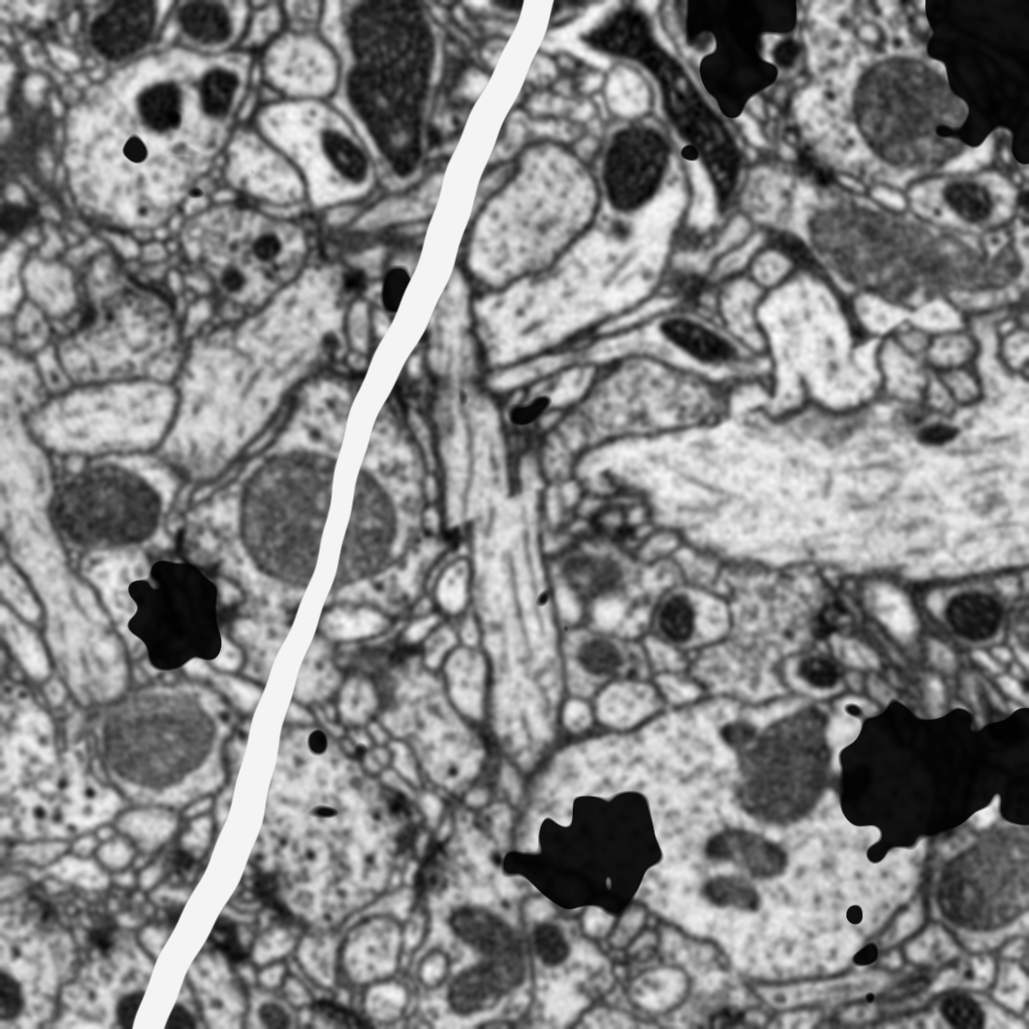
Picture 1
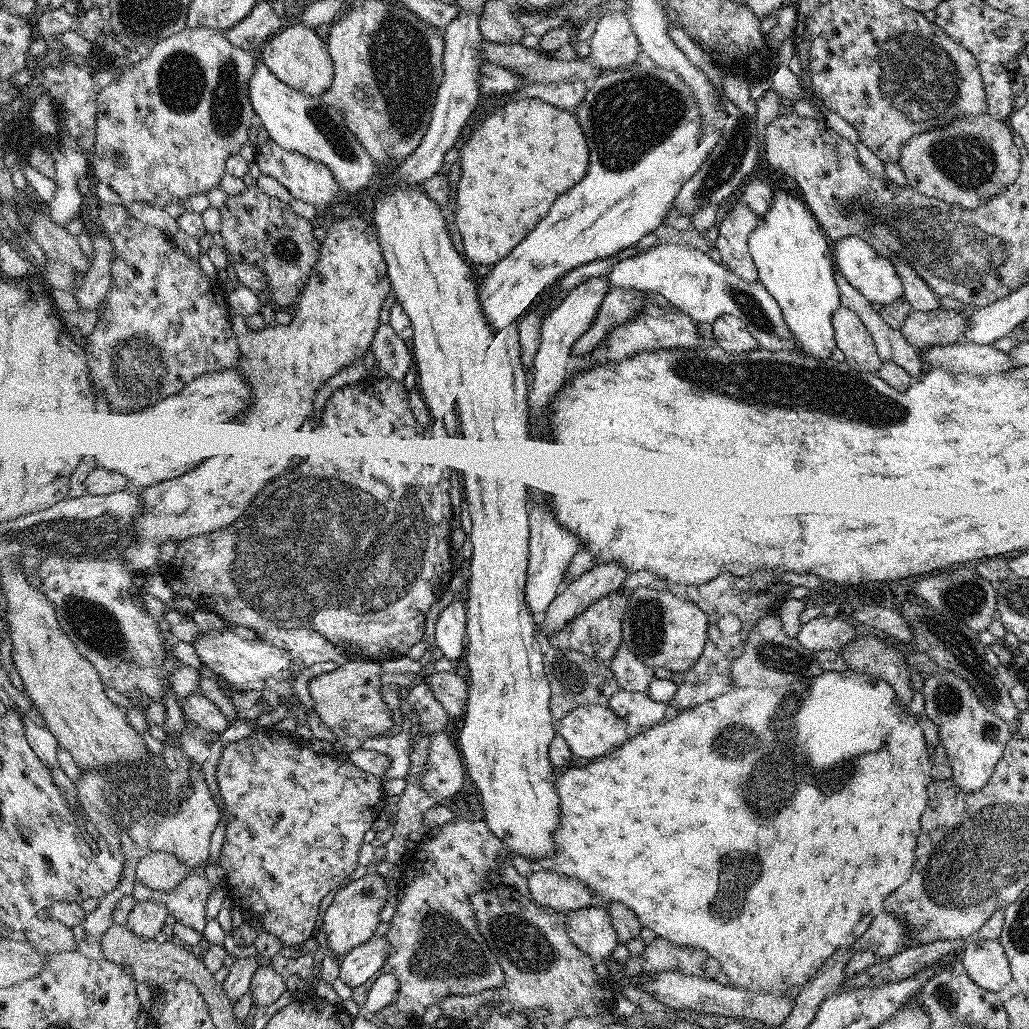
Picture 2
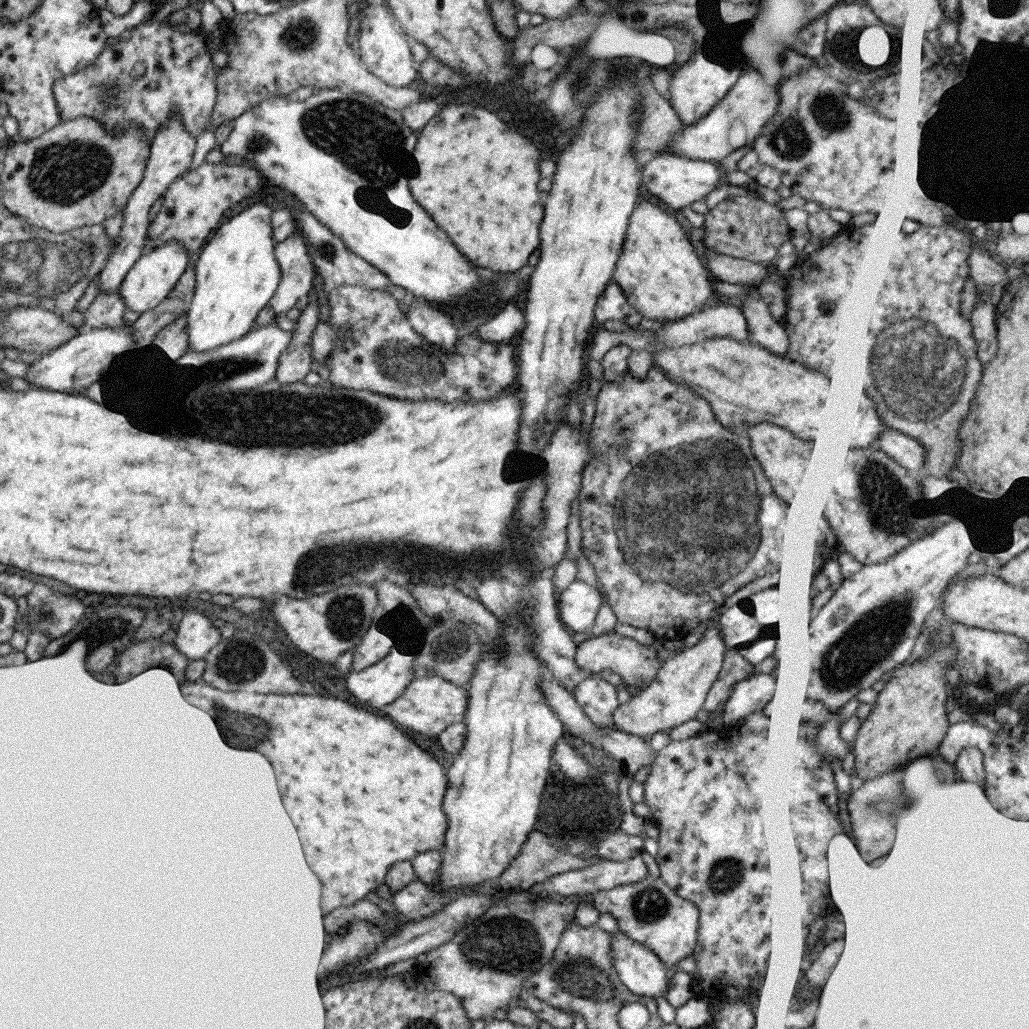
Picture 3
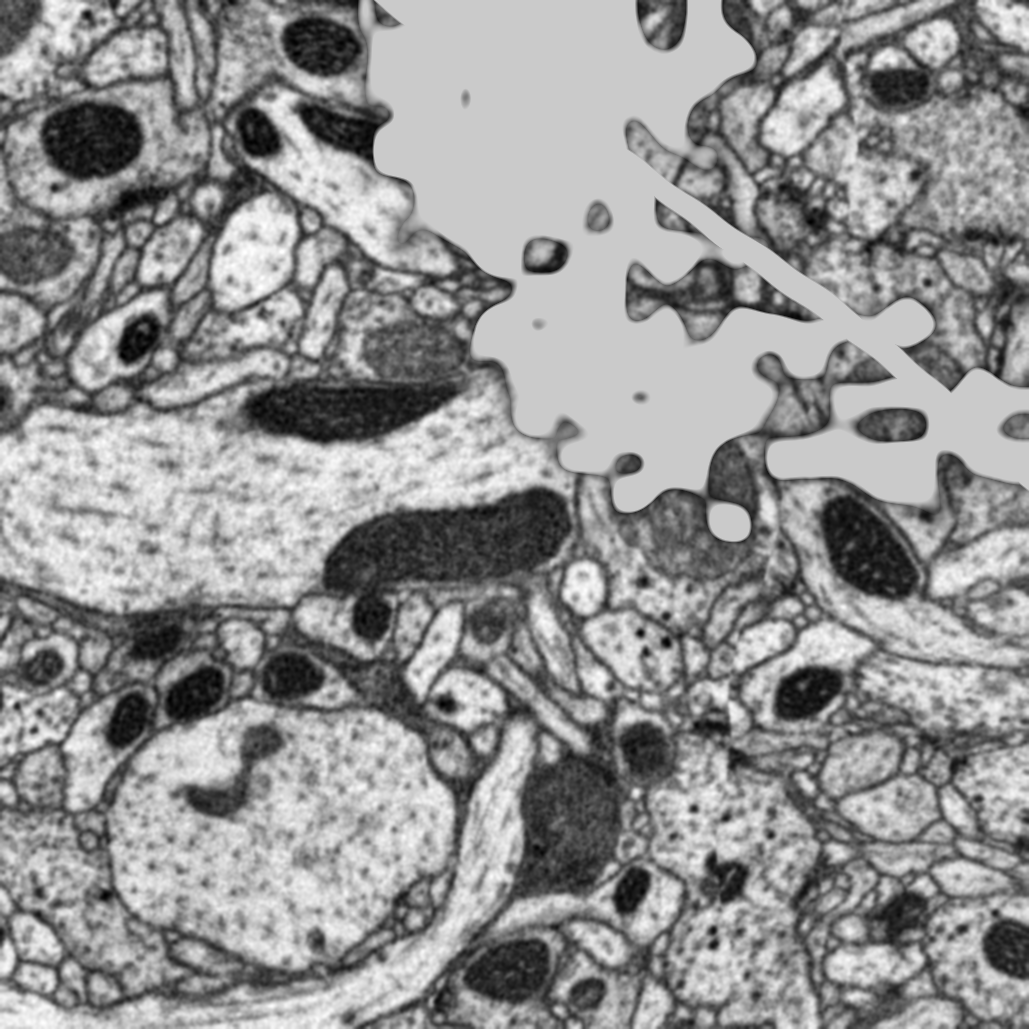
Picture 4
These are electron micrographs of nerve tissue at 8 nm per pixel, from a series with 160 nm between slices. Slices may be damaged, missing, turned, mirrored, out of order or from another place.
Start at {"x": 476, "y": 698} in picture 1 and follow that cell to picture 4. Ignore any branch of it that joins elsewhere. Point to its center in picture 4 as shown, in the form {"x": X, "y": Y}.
{"x": 644, "y": 657}

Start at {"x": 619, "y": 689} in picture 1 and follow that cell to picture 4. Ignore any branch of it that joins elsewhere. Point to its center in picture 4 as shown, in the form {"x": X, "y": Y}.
{"x": 463, "y": 698}

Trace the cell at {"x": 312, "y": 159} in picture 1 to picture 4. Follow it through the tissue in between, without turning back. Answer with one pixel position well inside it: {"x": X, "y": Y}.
{"x": 805, "y": 107}

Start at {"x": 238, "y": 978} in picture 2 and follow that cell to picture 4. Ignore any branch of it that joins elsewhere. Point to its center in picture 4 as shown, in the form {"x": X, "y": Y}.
{"x": 872, "y": 966}

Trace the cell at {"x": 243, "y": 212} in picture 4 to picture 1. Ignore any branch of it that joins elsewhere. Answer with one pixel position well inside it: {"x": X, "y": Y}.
{"x": 811, "y": 340}

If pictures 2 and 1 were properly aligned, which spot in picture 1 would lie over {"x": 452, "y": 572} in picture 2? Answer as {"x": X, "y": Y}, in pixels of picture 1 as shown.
{"x": 454, "y": 542}

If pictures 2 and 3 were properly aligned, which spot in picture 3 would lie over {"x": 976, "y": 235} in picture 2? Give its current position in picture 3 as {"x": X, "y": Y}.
{"x": 40, "y": 247}

